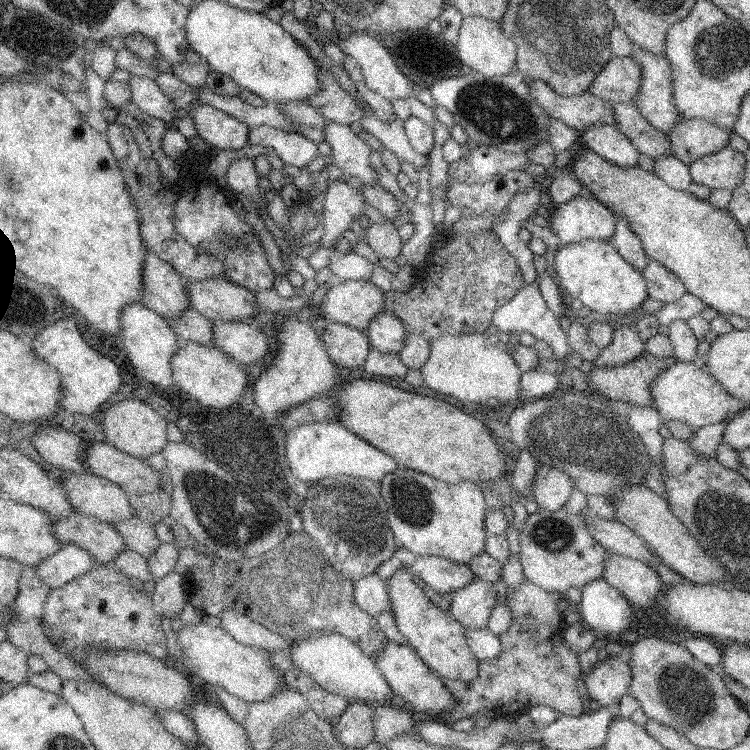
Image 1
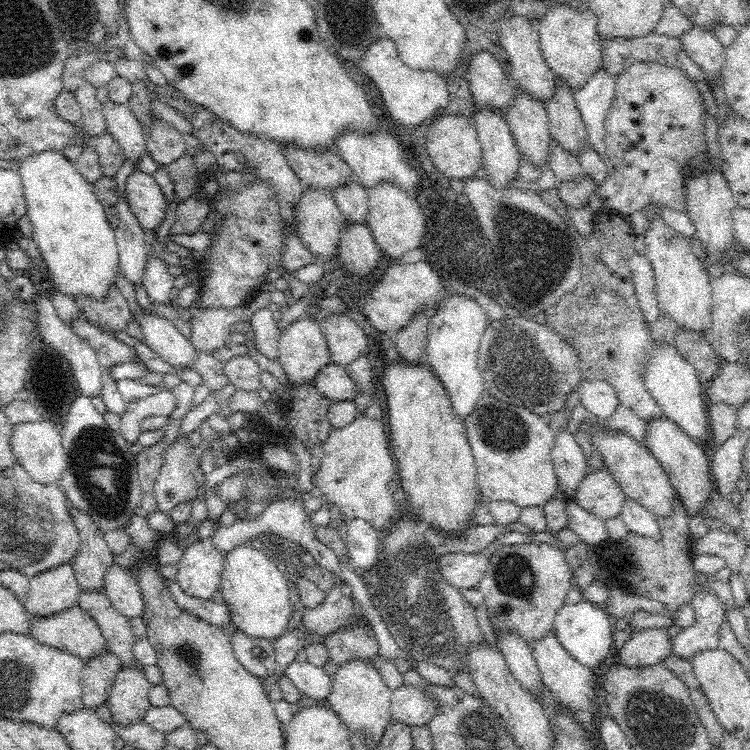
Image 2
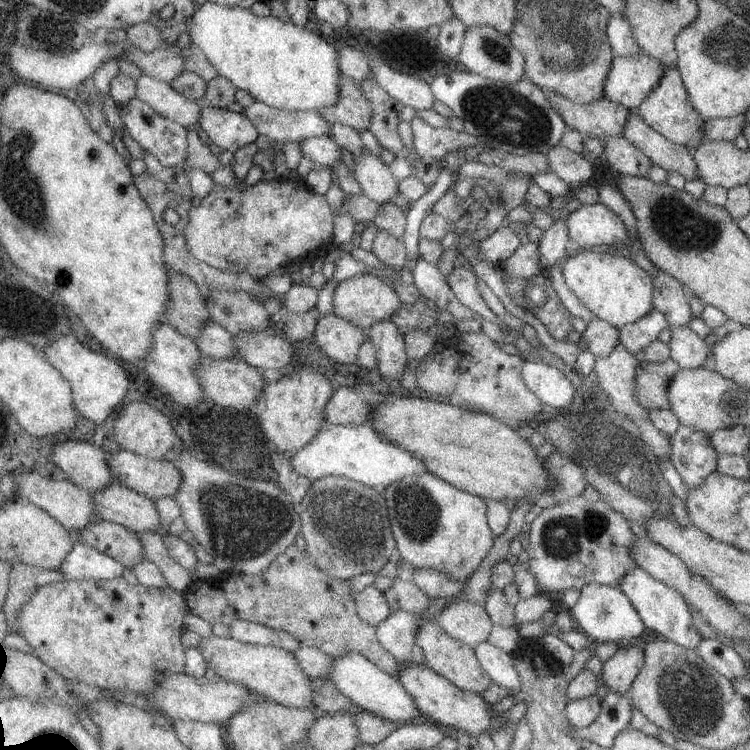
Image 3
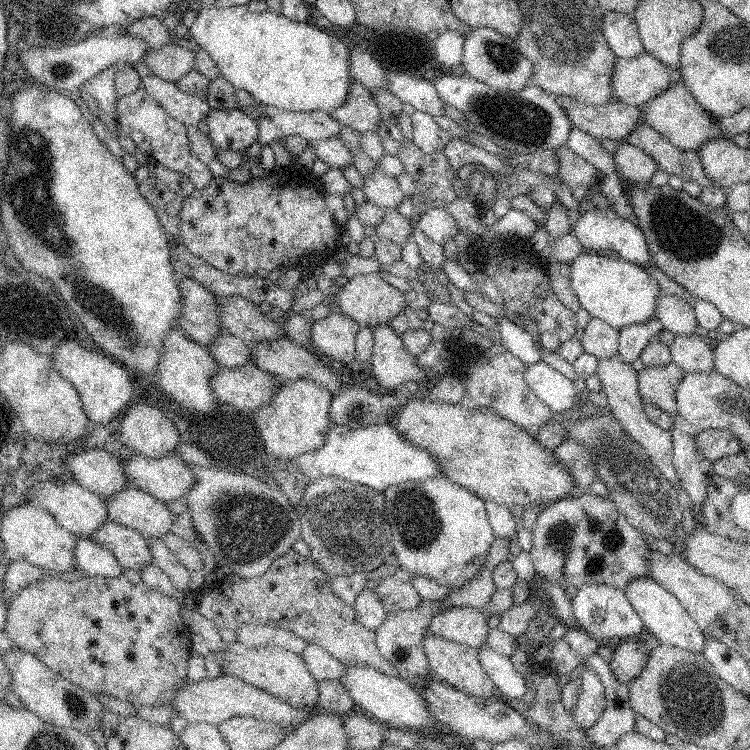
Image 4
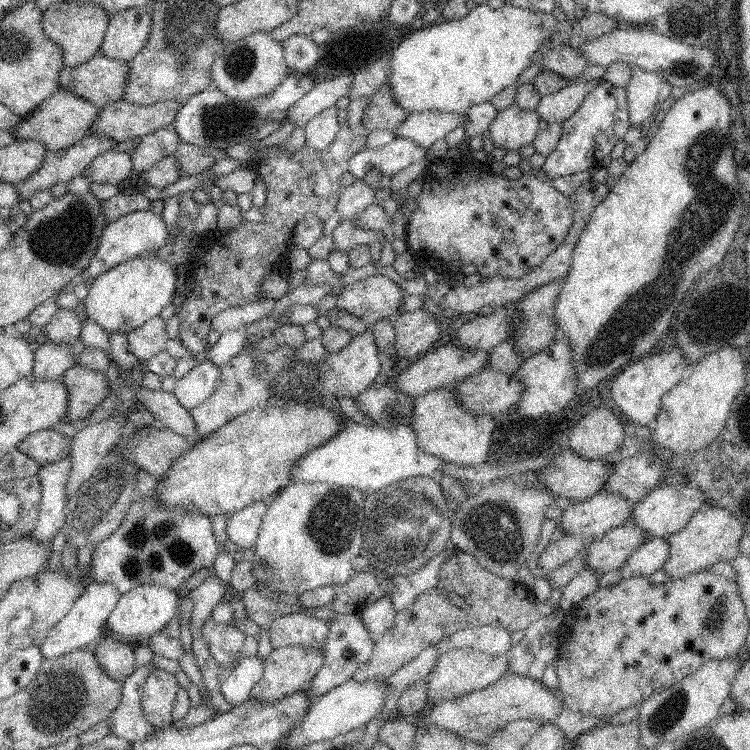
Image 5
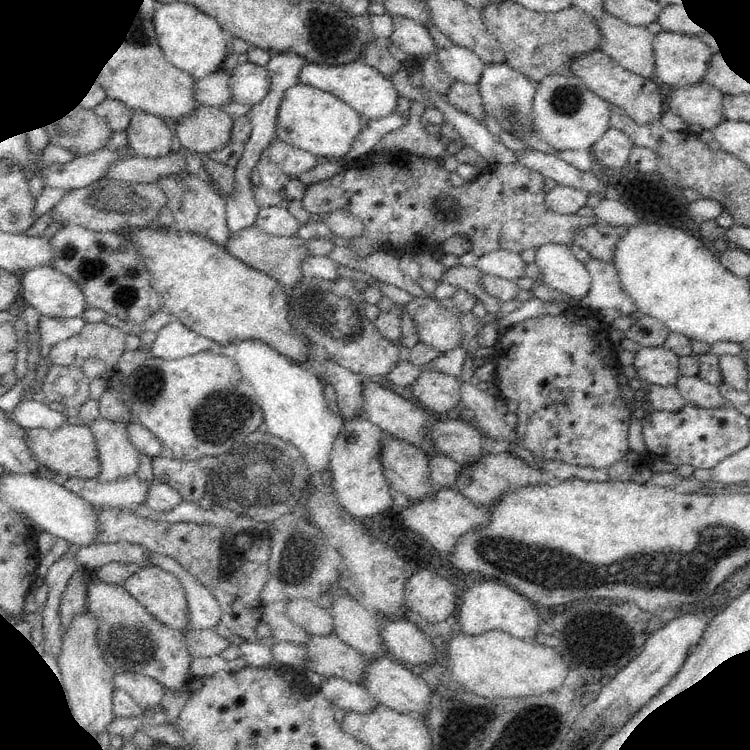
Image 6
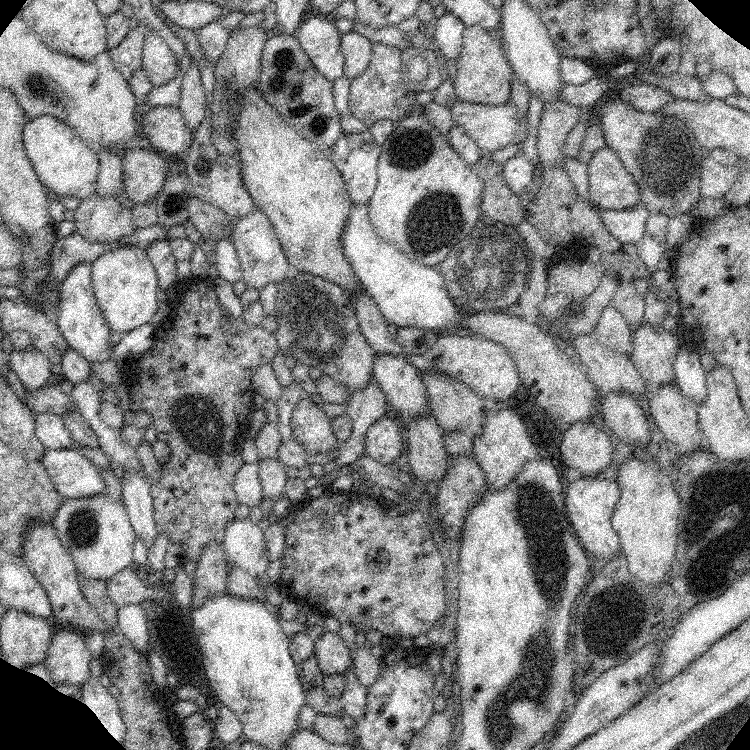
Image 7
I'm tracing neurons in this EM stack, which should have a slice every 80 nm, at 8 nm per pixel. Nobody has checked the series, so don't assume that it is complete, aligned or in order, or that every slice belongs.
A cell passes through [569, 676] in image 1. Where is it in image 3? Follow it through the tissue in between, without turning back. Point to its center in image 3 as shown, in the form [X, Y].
[543, 690]

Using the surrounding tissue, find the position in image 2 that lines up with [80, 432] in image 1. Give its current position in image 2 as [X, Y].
[463, 88]

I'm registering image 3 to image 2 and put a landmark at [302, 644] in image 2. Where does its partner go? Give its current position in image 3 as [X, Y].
[650, 333]

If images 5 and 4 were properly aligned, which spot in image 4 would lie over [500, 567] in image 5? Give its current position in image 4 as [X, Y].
[249, 567]

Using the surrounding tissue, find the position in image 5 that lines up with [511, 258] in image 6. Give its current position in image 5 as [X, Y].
[343, 197]

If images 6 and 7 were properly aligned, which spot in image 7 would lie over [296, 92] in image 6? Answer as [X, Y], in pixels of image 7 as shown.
[102, 269]

